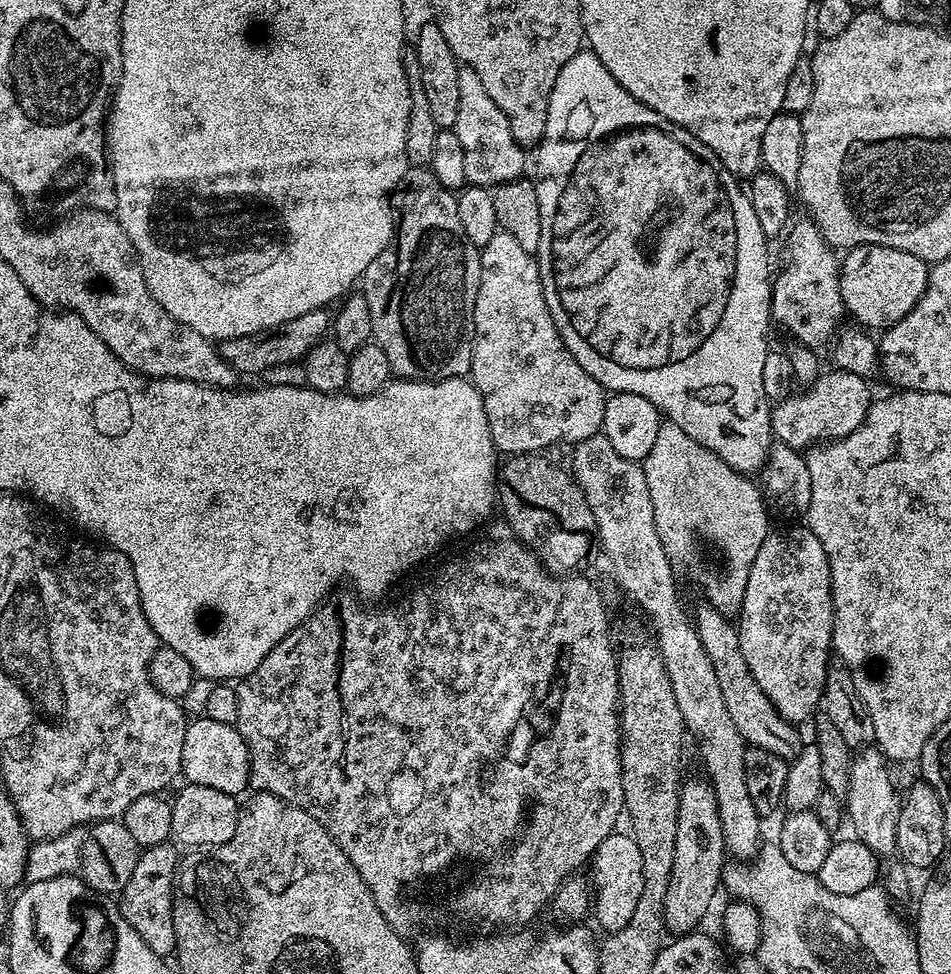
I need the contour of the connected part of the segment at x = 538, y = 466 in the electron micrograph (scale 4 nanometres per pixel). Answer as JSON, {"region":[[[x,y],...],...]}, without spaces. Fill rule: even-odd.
{"region":[[[525,454],[505,459],[498,472],[498,488],[501,493],[508,492],[504,502],[508,506],[530,508],[533,513],[543,516],[564,516],[566,524],[572,528],[590,528],[591,516],[586,510],[584,492],[567,471],[556,464],[551,464],[544,454]],[[570,520],[570,522],[568,522]]]}

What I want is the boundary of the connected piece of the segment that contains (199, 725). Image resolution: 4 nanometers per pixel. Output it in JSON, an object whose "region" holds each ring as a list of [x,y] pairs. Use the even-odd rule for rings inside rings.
{"region":[[[196,718],[184,730],[182,762],[180,770],[183,779],[190,784],[210,786],[210,790],[222,790],[222,794],[239,797],[244,787],[249,787],[248,743],[233,725],[214,722],[207,718]]]}

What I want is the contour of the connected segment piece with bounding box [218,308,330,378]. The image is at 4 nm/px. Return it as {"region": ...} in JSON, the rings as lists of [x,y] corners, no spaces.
{"region":[[[323,308],[310,310],[310,314],[302,314],[282,326],[272,328],[269,332],[246,334],[242,338],[230,338],[219,341],[218,351],[230,367],[241,377],[259,377],[262,372],[272,366],[294,364],[303,361],[304,357],[325,339],[330,332],[330,316]]]}

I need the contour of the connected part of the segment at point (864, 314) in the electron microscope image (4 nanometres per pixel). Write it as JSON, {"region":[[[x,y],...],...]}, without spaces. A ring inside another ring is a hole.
{"region":[[[863,244],[849,248],[840,260],[840,293],[845,313],[853,316],[857,325],[865,329],[883,330],[894,326],[922,298],[928,285],[929,265],[906,250],[894,250],[890,246]]]}

